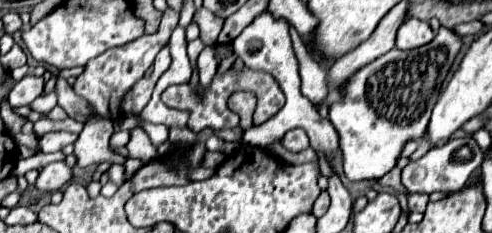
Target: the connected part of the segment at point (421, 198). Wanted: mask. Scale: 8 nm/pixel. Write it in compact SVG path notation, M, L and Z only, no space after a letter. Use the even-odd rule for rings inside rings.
M409 195L407 197L407 203L409 203L409 209L411 211L419 211L419 213L425 213L425 207L429 203L429 197L427 195Z

